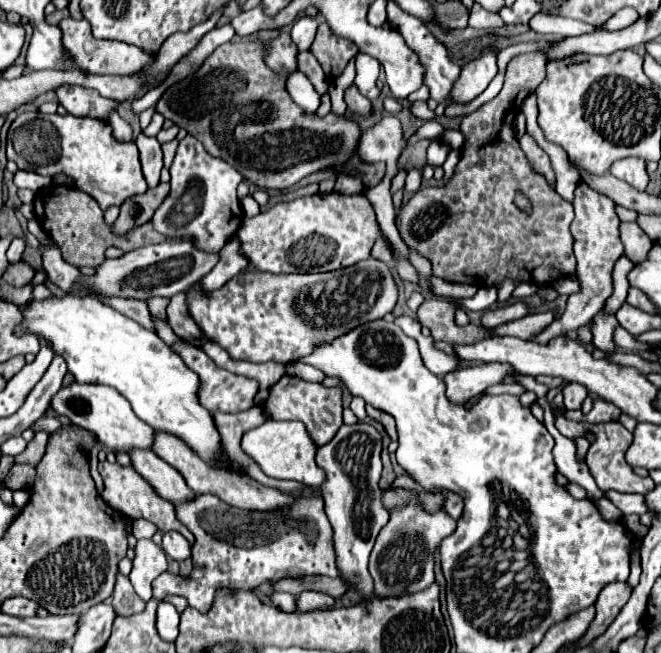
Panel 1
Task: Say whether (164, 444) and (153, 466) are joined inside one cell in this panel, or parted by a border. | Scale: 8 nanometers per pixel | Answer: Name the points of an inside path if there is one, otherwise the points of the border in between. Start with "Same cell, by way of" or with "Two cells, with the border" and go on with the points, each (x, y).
Two cells, with the border (152, 451), (183, 475), (187, 486), (195, 492), (196, 496)

